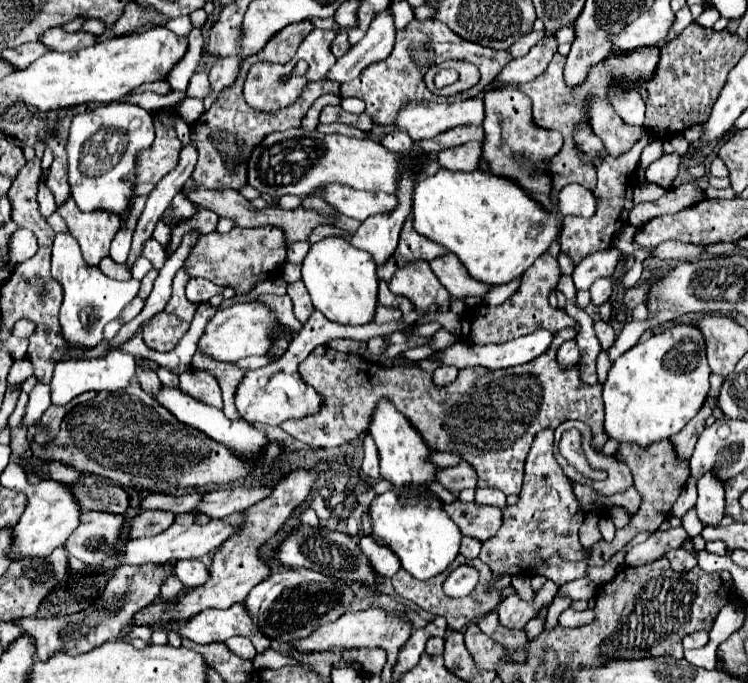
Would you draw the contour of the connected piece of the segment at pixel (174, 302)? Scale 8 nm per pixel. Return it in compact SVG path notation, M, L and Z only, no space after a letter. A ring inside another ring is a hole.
M180 268L180 272L174 276L172 298L166 304L166 310L164 312L166 314L174 314L174 316L190 322L192 316L194 316L194 312L196 312L196 306L190 300L186 300L186 296L184 296L184 284L188 284L188 280L190 280L188 272L184 272L184 268Z

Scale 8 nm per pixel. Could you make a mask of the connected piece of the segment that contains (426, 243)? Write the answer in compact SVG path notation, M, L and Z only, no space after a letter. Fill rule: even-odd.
M412 214L406 218L404 222L404 228L402 228L402 234L400 234L400 244L398 244L398 250L394 252L394 256L384 264L384 266L378 266L378 278L384 280L384 282L390 282L396 268L402 268L402 266L408 266L408 264L414 264L416 260L426 260L426 262L432 262L434 258L440 258L444 256L444 248L440 248L440 244L420 236L414 228L412 228Z

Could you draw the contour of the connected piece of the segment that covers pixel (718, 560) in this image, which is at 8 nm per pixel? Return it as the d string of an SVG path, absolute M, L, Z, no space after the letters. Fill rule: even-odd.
M684 542L680 548L686 550L688 554L692 554L698 560L698 568L704 572L720 572L720 570L730 572L730 568L732 568L732 560L728 556L714 556L706 550L696 550L692 542Z

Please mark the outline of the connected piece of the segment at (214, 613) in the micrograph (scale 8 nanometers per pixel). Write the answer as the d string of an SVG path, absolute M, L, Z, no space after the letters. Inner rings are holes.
M234 604L228 610L208 608L192 620L188 620L184 626L180 626L180 636L190 638L198 644L210 644L210 642L226 642L232 636L246 636L252 640L258 652L264 652L270 646L270 640L256 628L252 618L248 618L248 612L244 604Z

